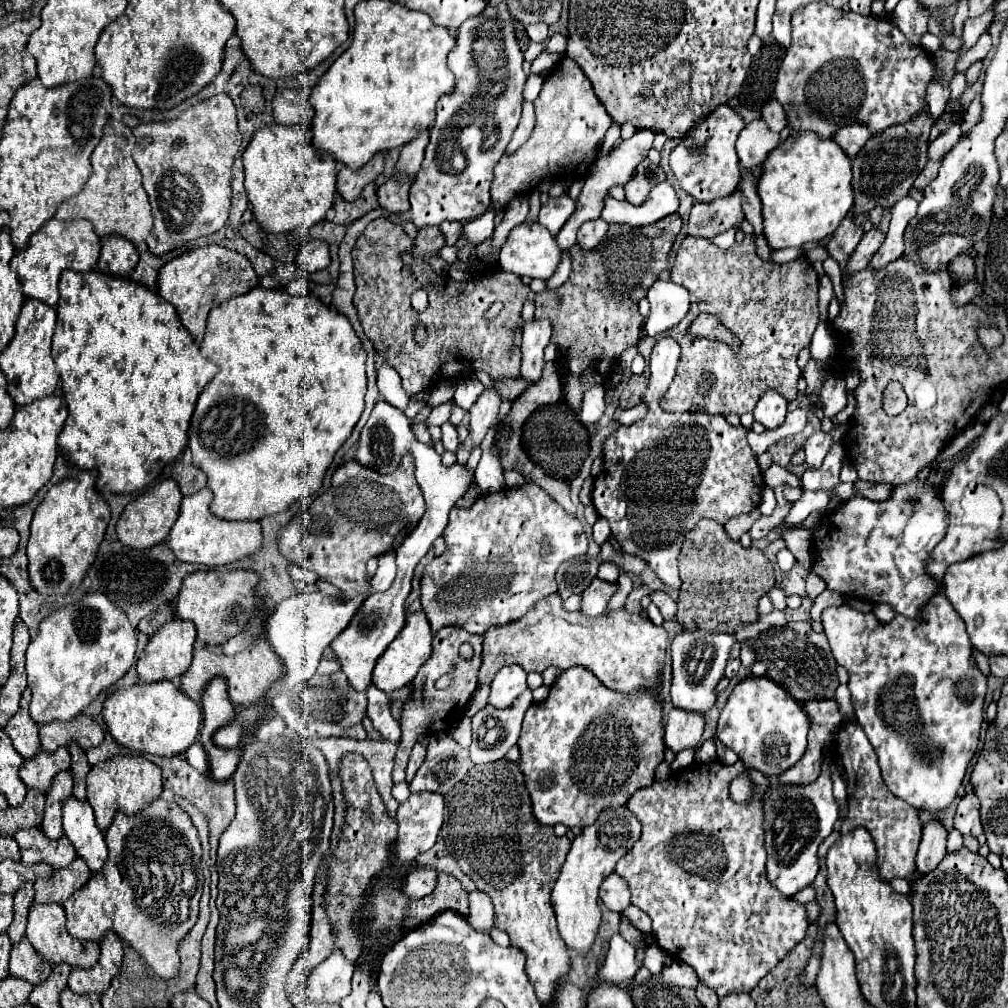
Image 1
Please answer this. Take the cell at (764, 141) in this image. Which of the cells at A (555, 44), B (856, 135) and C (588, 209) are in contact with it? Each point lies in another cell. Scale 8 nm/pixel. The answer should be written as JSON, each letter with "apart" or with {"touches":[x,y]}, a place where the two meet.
{"A":"apart","B":"apart","C":"apart"}

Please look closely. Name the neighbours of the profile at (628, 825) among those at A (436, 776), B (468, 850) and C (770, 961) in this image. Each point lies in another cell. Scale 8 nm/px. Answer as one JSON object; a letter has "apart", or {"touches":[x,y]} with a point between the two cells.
{"A":"apart","B":{"touches":[551,902]},"C":{"touches":[638,837]}}

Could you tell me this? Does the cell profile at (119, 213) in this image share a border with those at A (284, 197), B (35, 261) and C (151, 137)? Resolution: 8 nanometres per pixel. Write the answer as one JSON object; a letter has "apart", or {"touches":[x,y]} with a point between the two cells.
{"A":"apart","B":{"touches":[82,218]},"C":{"touches":[142,186]}}

